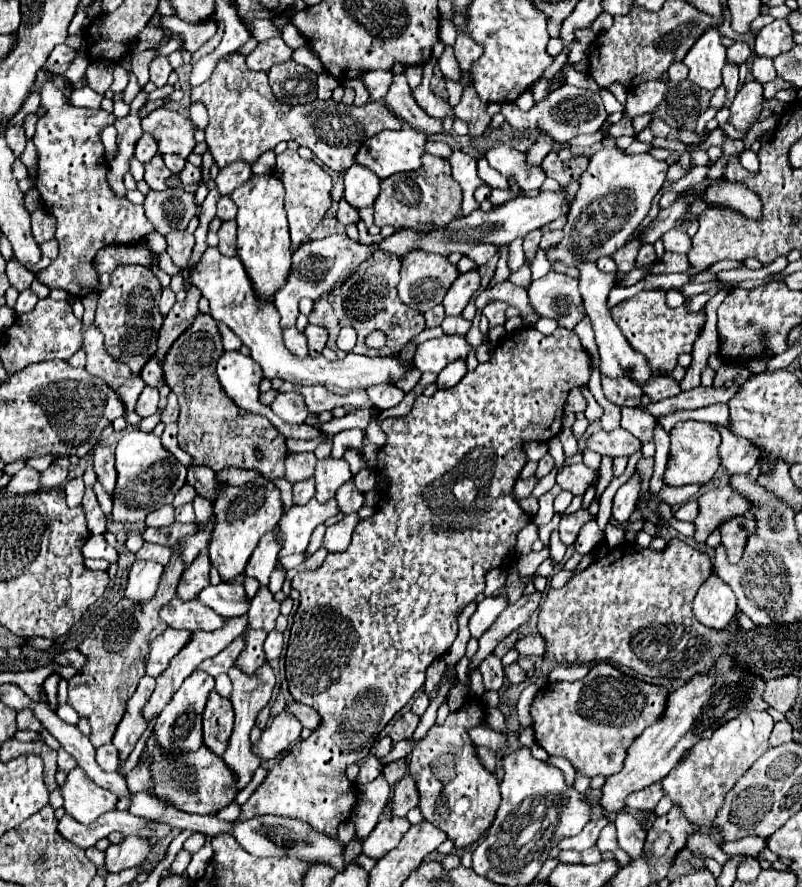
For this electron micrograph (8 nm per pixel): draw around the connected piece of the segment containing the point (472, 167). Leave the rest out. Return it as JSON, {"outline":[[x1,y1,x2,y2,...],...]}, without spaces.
{"outline":[[454,150,450,154,450,164,452,164,452,174,460,182,462,188,462,216,468,216,479,207,474,199,474,191,482,184,486,186,486,182,482,182,478,176,474,176,476,174,476,160,470,158,468,152]]}

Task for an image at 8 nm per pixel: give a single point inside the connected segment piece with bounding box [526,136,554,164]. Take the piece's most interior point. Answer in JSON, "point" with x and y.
{"point":[536,154]}

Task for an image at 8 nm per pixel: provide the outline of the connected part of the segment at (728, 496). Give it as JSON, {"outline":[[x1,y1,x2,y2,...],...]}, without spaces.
{"outline":[[732,486,716,488,698,498,700,514,694,520,696,524,696,540,706,542,708,534,720,526,722,520,732,516,742,516,750,508,750,500,736,492]]}

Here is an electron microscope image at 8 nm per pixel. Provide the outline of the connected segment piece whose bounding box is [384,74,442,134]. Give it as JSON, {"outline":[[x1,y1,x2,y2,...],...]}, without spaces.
{"outline":[[394,74,392,86,386,94,386,104,394,110,396,116,400,116,402,120,406,120,410,126,430,132,430,134,440,134,442,132,442,122,430,118,412,98,410,94,410,86,404,78,404,74]]}

